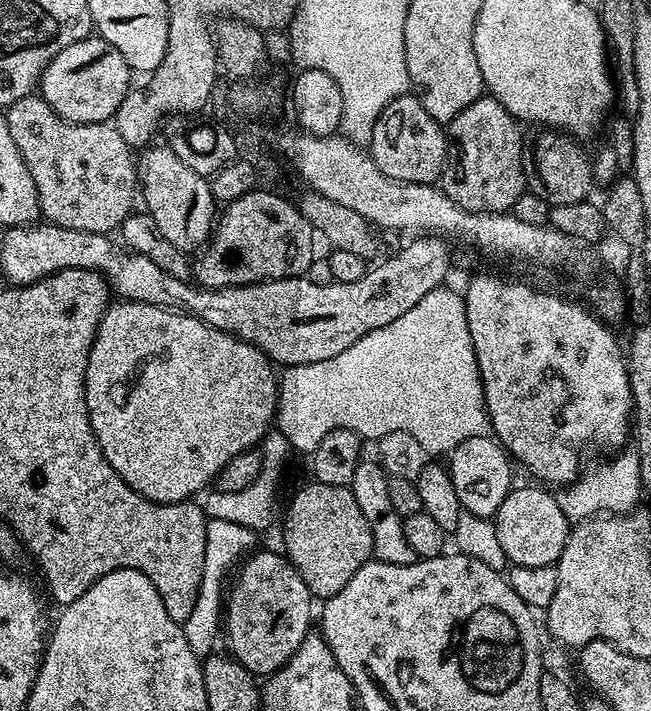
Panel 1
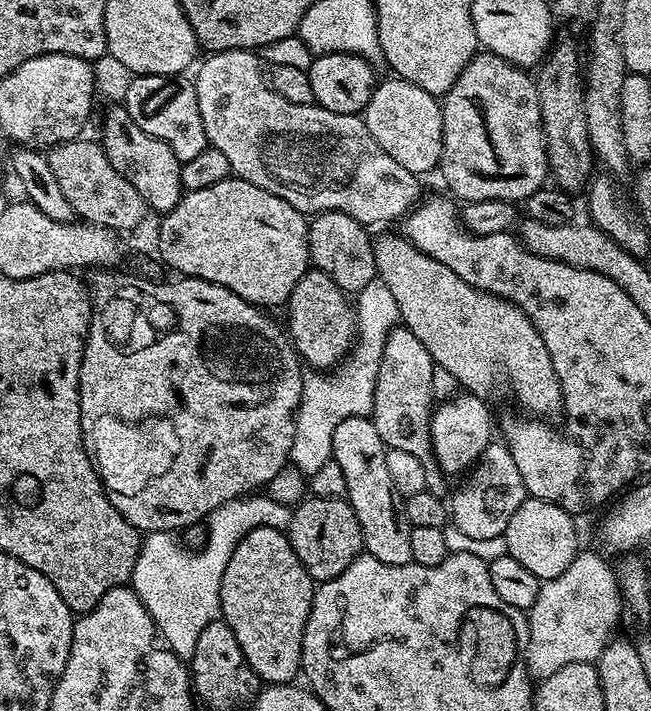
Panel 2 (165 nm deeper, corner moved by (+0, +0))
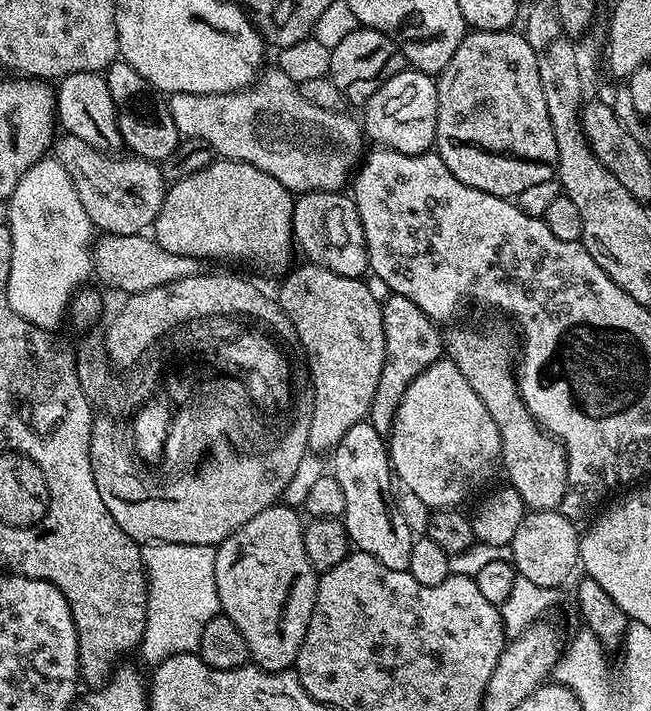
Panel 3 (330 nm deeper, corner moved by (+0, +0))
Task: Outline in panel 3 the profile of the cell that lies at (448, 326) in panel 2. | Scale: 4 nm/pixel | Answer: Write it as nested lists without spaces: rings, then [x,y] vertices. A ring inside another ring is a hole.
[[[456,328],[452,333],[450,331],[447,333],[446,356],[447,359],[456,363],[458,370],[462,370],[466,382],[470,382],[474,394],[478,394],[478,398],[482,398],[482,403],[486,405],[490,418],[494,418],[494,426],[498,426],[498,438],[502,438],[502,450],[500,451],[502,472],[508,475],[507,483],[522,498],[525,509],[534,512],[551,512],[559,509],[568,489],[568,456],[564,452],[563,444],[541,429],[530,414],[526,402],[522,402],[514,371],[514,344],[512,348],[507,334],[488,332],[483,336],[482,333],[475,332],[472,328]]]

